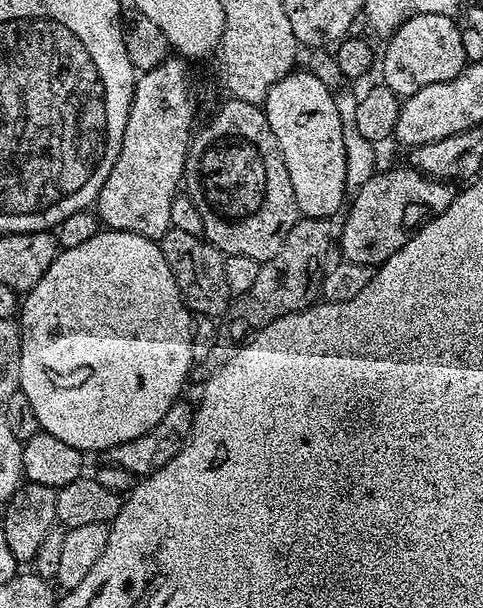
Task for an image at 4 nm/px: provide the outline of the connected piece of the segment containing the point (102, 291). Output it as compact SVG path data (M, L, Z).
M105 228L94 235L94 239L86 239L86 243L78 247L61 249L56 254L54 263L50 263L50 271L34 283L32 290L23 294L18 314L20 327L20 392L30 399L34 406L34 415L38 415L38 423L43 432L54 435L54 439L62 439L62 443L70 443L70 447L91 455L99 451L107 451L118 443L126 443L130 439L138 439L138 435L146 435L166 411L181 396L184 380L190 377L194 369L191 355L193 314L184 300L180 298L178 283L162 255L159 244L153 238L143 237L137 233L127 233L117 229Z

